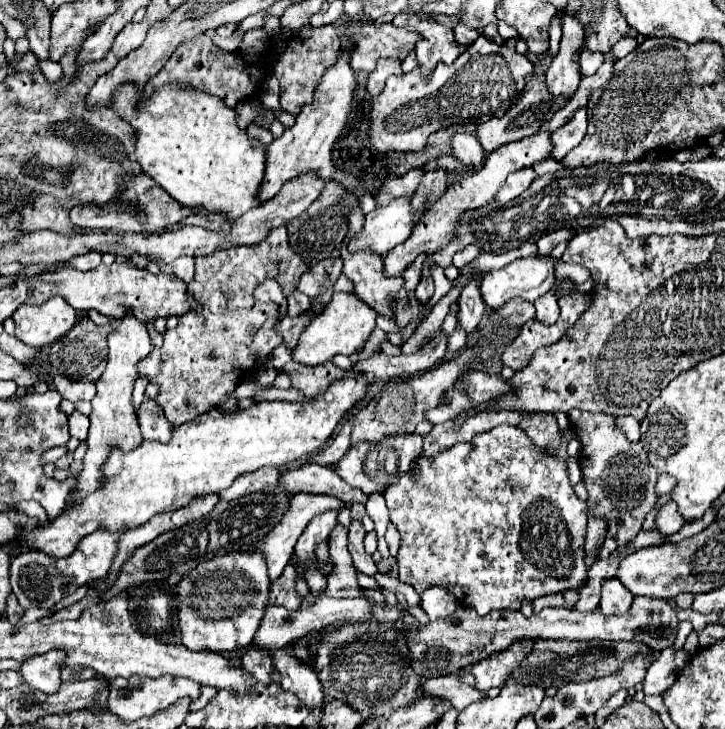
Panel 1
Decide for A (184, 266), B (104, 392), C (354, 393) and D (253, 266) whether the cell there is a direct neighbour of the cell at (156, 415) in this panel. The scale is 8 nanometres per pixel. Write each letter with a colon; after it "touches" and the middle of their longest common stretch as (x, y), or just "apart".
A: apart
B: touches (139, 424)
C: touches (162, 441)
D: touches (164, 412)

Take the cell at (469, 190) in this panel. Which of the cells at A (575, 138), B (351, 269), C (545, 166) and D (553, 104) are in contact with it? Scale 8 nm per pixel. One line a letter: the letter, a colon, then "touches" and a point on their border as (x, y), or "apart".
A: touches (551, 145)
B: touches (384, 273)
C: touches (539, 161)
D: touches (512, 141)

